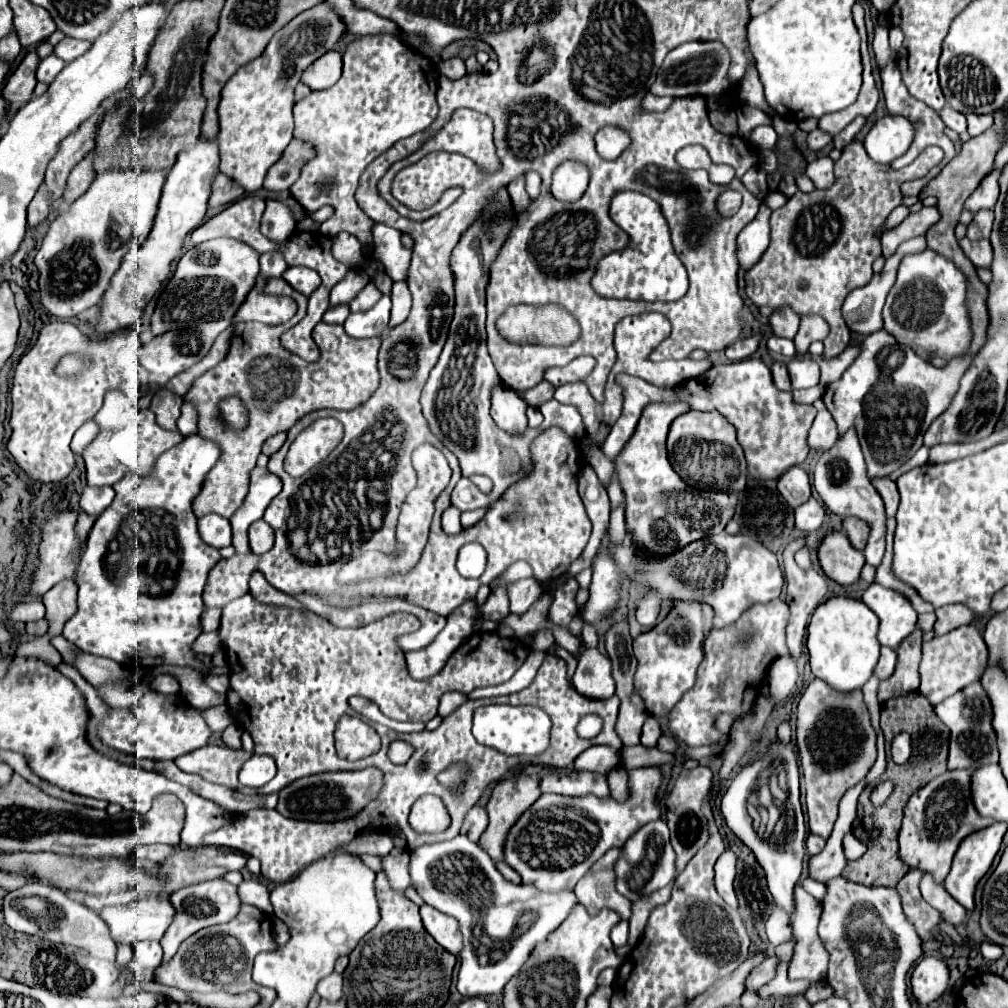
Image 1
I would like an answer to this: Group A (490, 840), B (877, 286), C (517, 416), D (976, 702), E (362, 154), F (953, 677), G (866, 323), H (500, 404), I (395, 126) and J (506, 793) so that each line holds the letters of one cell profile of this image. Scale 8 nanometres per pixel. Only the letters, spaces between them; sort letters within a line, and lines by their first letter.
A J
B G
C H
D
E I
F

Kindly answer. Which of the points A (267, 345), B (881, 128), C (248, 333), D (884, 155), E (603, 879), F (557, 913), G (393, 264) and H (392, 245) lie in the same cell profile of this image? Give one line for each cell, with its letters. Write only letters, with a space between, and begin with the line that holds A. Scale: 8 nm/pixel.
A C
B D
E
F
G H

